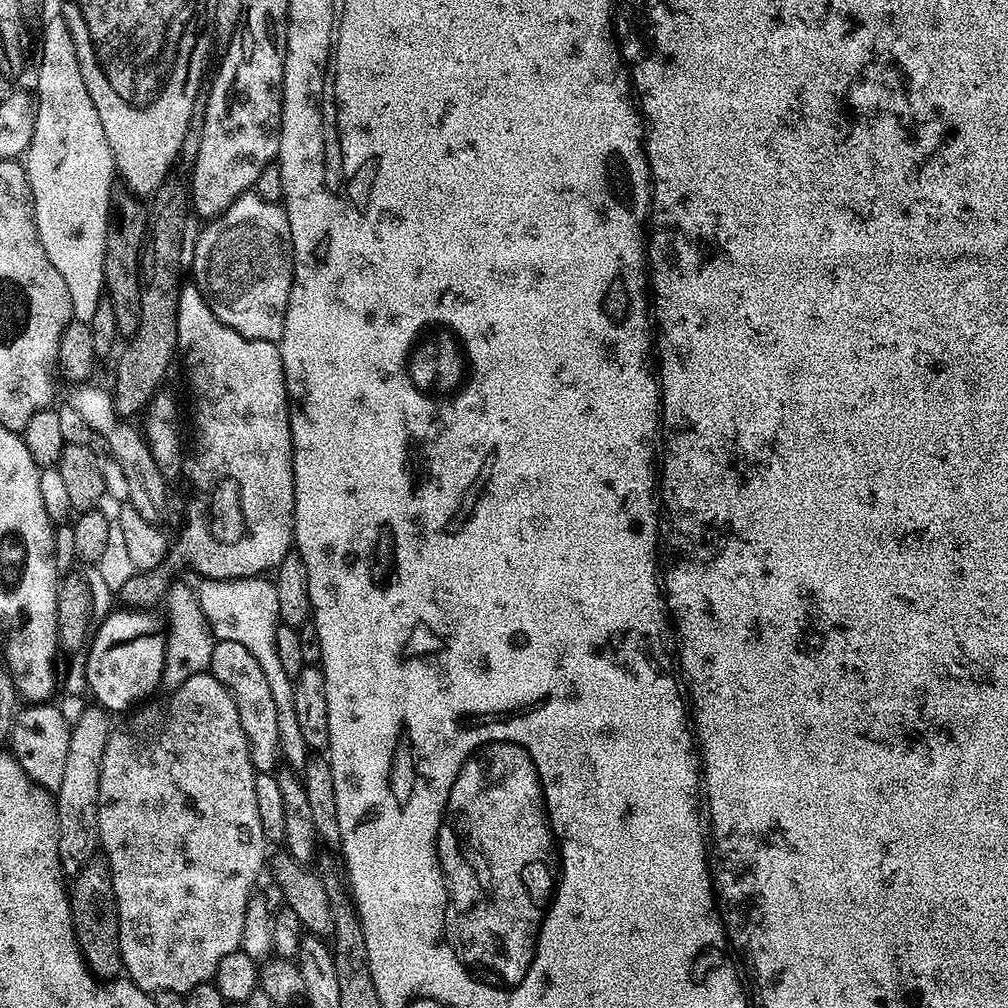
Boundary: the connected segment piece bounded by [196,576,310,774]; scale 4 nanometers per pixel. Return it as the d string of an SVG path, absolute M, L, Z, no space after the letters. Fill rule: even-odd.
M259 576L236 580L203 579L200 584L196 588L199 605L202 606L203 616L211 626L213 637L216 640L241 643L261 666L266 683L270 685L274 706L278 709L278 734L283 763L291 771L303 773L310 759L310 750L306 746L306 738L302 738L298 718L294 715L294 678L286 674L286 669L278 659L278 646L274 646L274 634L281 623L275 583L267 577Z

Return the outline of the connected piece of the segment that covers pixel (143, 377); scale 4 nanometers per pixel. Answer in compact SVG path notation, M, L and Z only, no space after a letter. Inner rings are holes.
M141 316L141 325L138 326L135 335L130 338L129 344L129 348L124 352L122 350L115 361L116 374L114 388L112 387L111 391L115 412L125 420L133 419L140 410L142 412L157 395L158 386L172 362L172 356L174 360L178 352L177 324L172 324L172 316Z

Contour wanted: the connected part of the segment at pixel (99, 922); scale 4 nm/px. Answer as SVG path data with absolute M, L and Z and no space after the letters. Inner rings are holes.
M92 855L81 866L81 870L71 877L68 905L72 907L72 929L85 967L100 982L108 982L119 977L122 965L118 906L112 885L112 871L103 855Z

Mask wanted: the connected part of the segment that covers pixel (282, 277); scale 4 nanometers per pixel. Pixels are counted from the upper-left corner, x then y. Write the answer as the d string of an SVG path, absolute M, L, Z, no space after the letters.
M249 190L203 227L192 248L191 283L195 284L210 310L226 326L232 327L248 339L278 342L284 337L286 310L292 289L292 235L283 207L280 204L262 202L255 191Z

